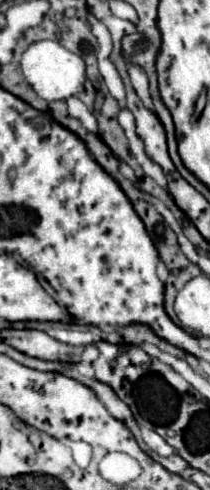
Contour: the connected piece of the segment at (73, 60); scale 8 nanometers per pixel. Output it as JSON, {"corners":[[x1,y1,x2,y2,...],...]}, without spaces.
{"corners":[[41,40,27,48,27,52,21,58,21,68,31,84,31,88,43,98,43,100,67,100,79,92,83,92,85,84,85,62,77,54,71,54,65,50,57,40]]}

